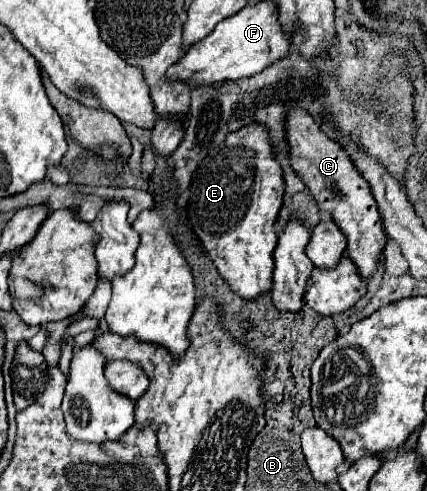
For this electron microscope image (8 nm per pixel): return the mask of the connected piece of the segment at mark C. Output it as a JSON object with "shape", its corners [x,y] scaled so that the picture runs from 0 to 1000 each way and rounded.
{"shape":[[[677,222],[672,283],[681,295],[686,344],[710,365],[710,373],[724,381],[747,422],[780,438],[780,446],[789,450],[789,458],[813,483],[808,515],[836,540],[845,564],[859,568],[874,556],[906,499],[906,479],[897,470],[888,426],[869,397],[864,373],[845,360],[836,340],[827,336],[817,312],[808,312],[808,303],[789,287],[770,283],[752,267],[747,251],[733,238],[724,238],[724,230],[714,230],[710,222]]]}

